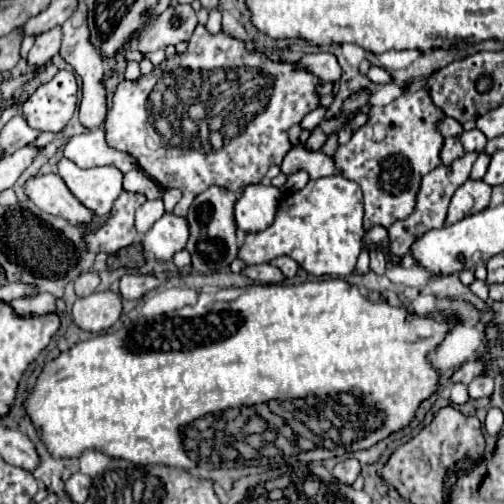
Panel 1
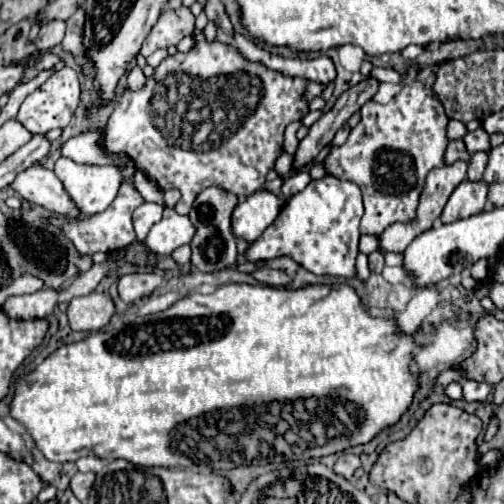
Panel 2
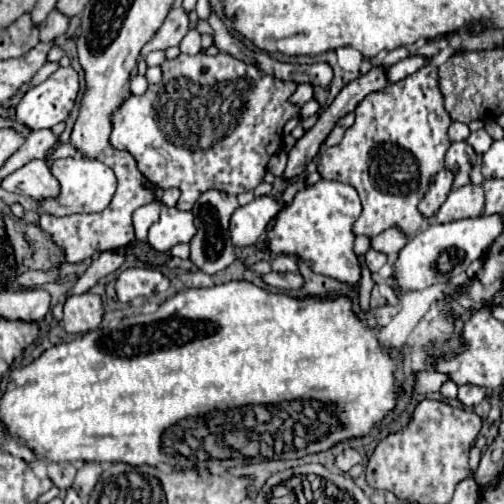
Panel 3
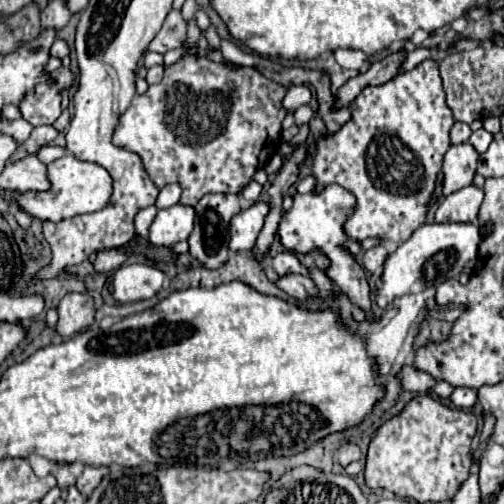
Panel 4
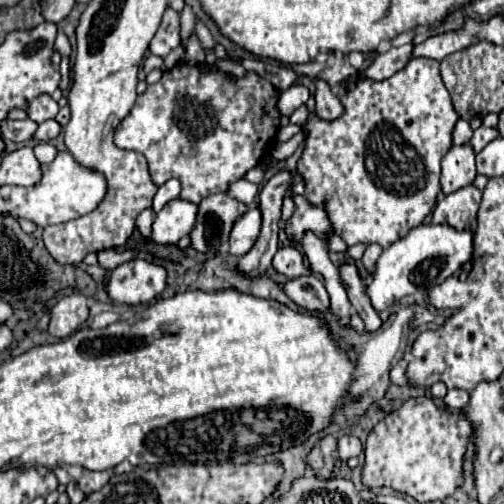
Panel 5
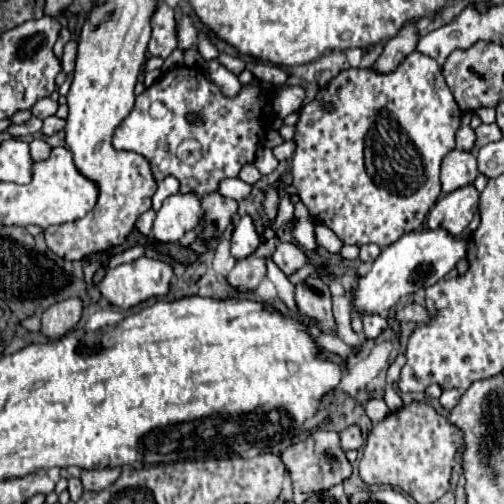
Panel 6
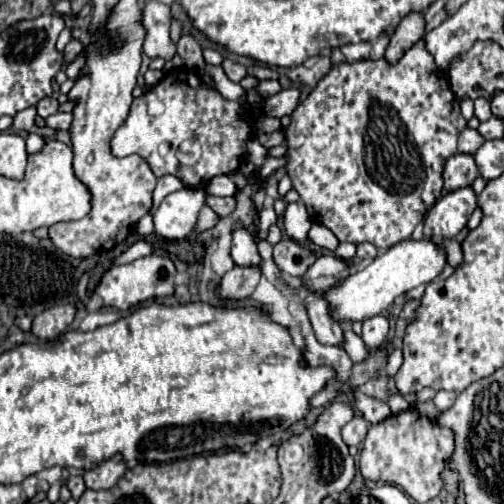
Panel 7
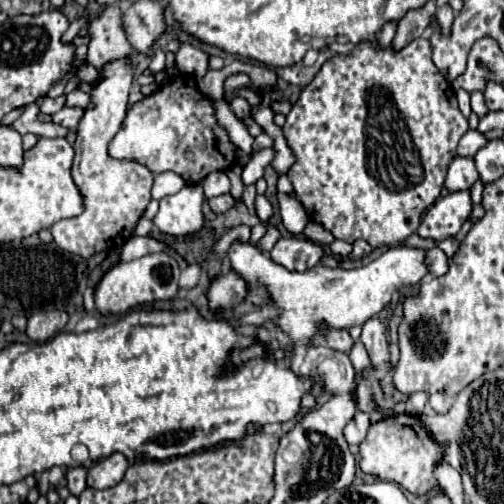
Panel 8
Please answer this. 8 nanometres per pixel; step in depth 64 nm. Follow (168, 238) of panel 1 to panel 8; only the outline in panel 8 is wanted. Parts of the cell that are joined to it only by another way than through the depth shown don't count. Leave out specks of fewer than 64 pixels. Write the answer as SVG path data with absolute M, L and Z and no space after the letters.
M186 184L180 192L164 196L160 200L158 214L154 216L154 226L170 236L186 236L198 232L204 226L202 214L204 192L200 184Z

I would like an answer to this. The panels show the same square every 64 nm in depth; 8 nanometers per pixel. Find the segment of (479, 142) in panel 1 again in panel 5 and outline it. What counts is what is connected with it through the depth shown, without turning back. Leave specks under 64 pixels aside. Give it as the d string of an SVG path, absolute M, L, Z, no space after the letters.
M480 126L478 130L474 130L474 136L470 140L470 146L474 148L474 152L480 152L486 144L490 144L494 138L498 138L498 130L496 128L486 128Z

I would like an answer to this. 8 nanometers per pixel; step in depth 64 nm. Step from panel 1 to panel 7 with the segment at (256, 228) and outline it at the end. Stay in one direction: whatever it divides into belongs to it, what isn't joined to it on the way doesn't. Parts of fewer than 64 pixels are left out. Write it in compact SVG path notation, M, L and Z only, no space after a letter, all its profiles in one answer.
M238 228L232 236L232 260L236 266L248 268L248 266L262 266L262 258L258 254L256 242L246 228Z

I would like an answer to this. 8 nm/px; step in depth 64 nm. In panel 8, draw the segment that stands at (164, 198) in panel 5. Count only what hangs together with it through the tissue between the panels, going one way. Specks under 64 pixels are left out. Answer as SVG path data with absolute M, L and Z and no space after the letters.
M162 172L162 174L156 174L154 176L154 184L152 184L152 198L160 200L168 194L176 194L186 182L176 176L174 172Z

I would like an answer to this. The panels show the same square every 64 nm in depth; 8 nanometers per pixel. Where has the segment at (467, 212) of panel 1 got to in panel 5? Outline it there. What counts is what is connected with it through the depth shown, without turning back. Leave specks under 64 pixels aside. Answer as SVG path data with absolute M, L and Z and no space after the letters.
M464 186L440 200L432 212L432 224L448 224L452 228L466 230L474 220L482 200L482 192L476 186Z

